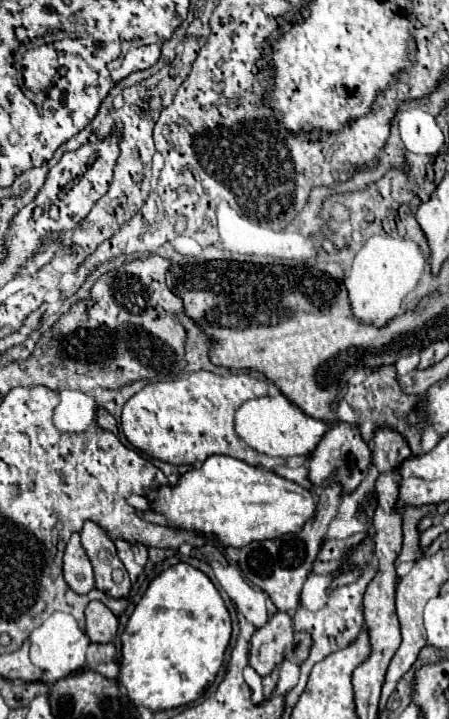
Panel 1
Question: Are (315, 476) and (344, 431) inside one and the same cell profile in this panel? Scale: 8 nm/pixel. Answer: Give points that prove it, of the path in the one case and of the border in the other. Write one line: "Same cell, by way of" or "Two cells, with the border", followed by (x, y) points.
Same cell, by way of (322, 458)

